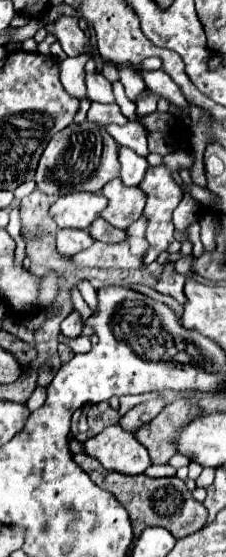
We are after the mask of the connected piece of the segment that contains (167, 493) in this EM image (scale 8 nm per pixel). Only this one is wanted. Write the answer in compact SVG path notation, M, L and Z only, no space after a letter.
M79 453L73 459L81 463L81 467L91 475L91 479L95 479L99 483L101 489L105 489L109 493L115 493L115 497L127 509L127 513L131 517L131 523L133 523L133 533L135 533L133 541L137 541L139 533L143 533L143 529L147 529L147 527L165 527L165 529L173 531L173 535L177 539L181 539L181 537L187 537L187 535L199 531L207 523L205 505L193 499L185 481L181 481L179 477L151 479L143 473L135 475L135 477L127 477L123 473L101 469L103 465L99 465L99 461L95 461L93 457L87 457L85 453Z

